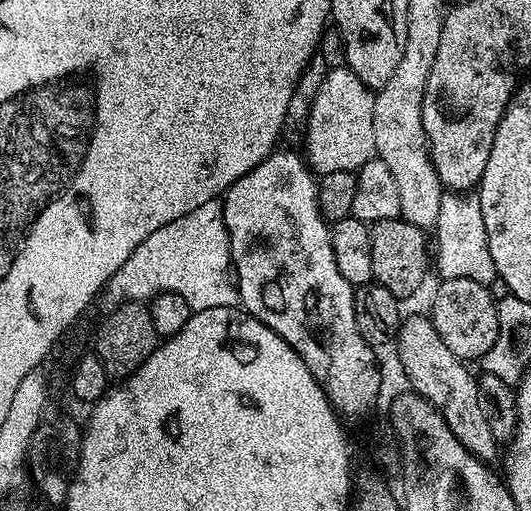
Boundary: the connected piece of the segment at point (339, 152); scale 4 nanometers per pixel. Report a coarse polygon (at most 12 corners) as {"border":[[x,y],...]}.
{"border":[[349,68],[327,71],[304,122],[317,175],[377,157],[374,97]]}

